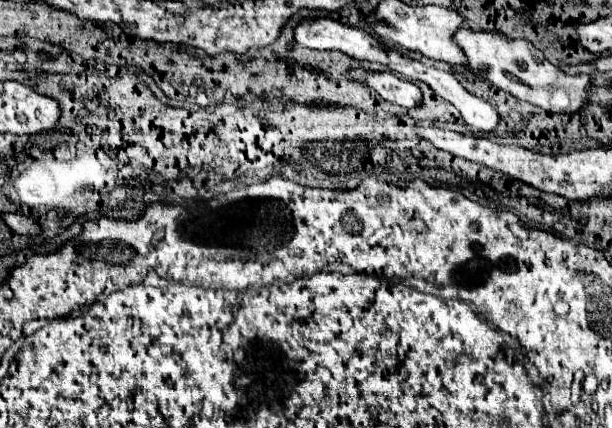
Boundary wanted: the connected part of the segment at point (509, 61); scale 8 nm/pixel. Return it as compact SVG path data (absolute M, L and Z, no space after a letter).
M461 27L453 35L453 41L461 47L467 67L473 73L521 101L553 113L573 113L587 105L585 87L591 85L589 75L565 75L561 69L553 67L533 43L525 39L509 39L497 31L475 31L471 27Z

